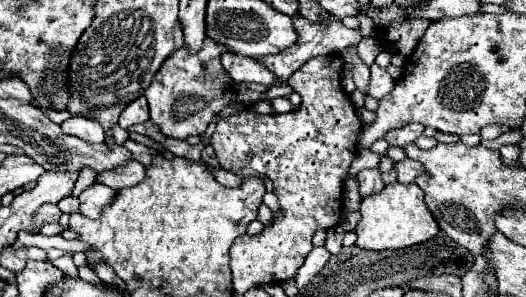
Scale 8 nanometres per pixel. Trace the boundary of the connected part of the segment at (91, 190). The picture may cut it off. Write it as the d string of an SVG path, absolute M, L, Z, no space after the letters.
M94 183L86 191L80 193L80 213L90 219L98 219L102 213L102 207L108 207L116 197L116 191L112 191L108 185Z

